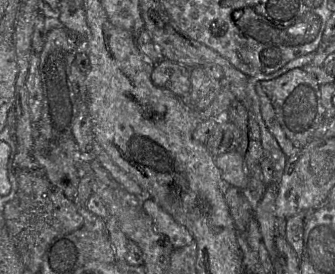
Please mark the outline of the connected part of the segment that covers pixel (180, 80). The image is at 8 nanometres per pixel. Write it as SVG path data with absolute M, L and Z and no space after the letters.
M163 59L155 64L151 80L180 98L191 90L190 68L170 60Z

